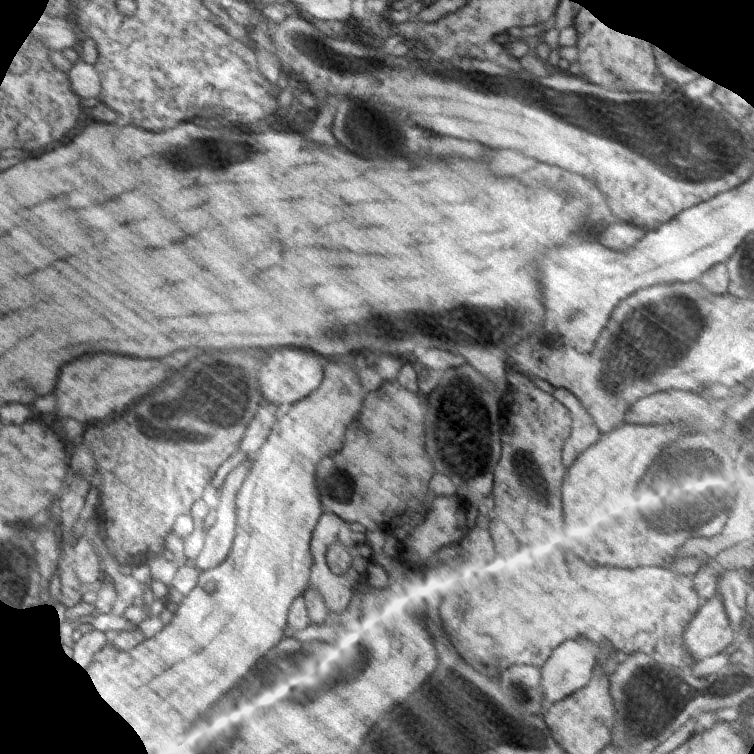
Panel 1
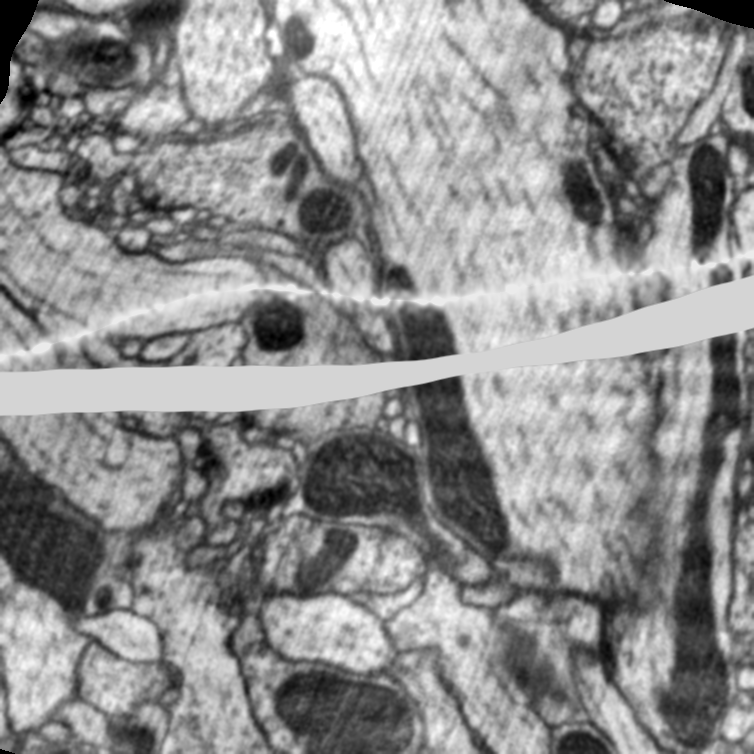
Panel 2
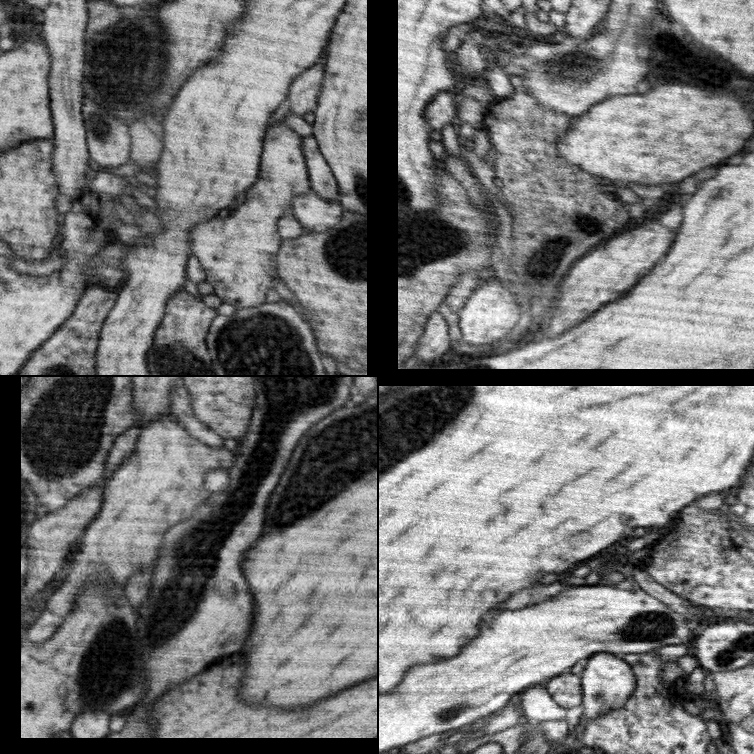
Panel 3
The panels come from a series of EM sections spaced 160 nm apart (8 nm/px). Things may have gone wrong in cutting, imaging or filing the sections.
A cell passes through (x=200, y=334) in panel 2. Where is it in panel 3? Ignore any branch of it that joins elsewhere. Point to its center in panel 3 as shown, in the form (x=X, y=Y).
(x=318, y=214)

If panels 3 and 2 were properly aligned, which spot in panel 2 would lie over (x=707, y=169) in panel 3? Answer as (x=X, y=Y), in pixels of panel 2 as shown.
(x=271, y=35)

